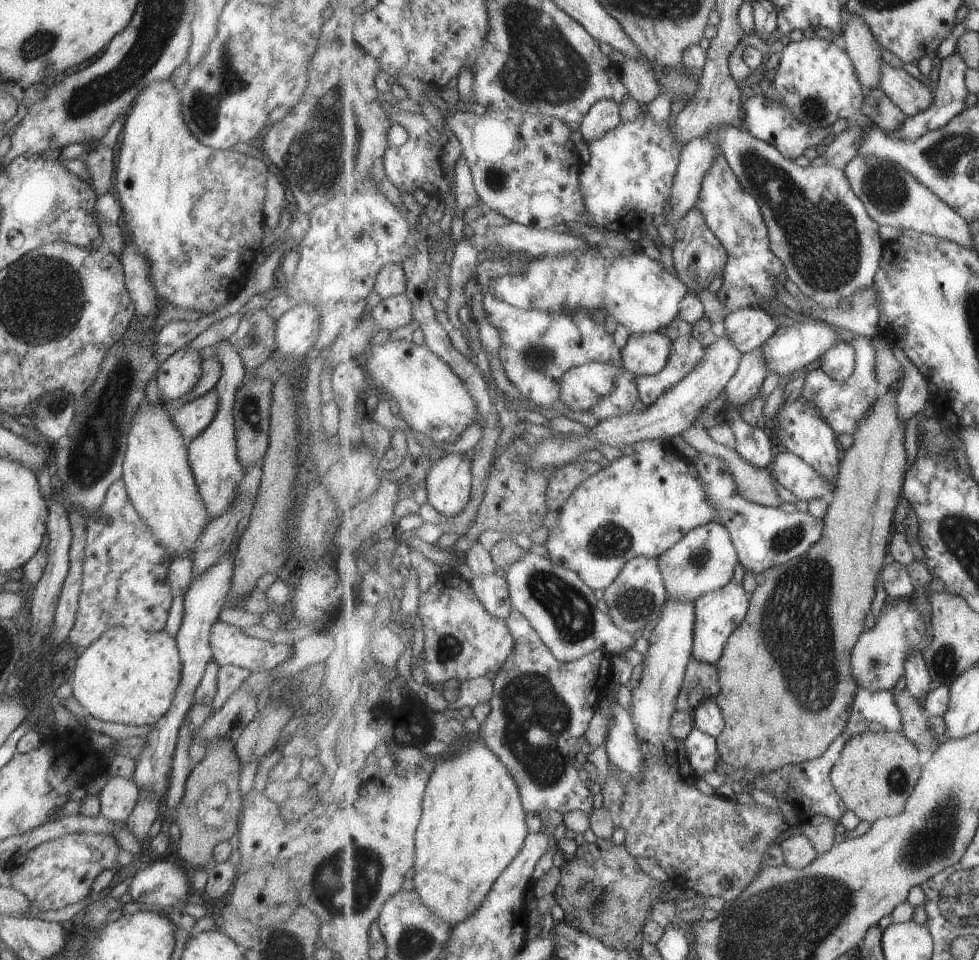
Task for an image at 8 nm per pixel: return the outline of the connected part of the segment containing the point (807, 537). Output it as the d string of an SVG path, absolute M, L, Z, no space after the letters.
M700 454L695 466L701 474L701 480L707 486L707 494L715 500L715 506L719 510L715 514L714 522L724 524L731 532L735 548L739 552L740 564L745 572L751 570L761 578L763 572L771 566L790 562L793 558L805 554L823 536L825 521L815 518L809 512L801 513L795 510L793 514L787 514L778 507L755 504L743 498L737 492L737 484L725 460L709 454Z

